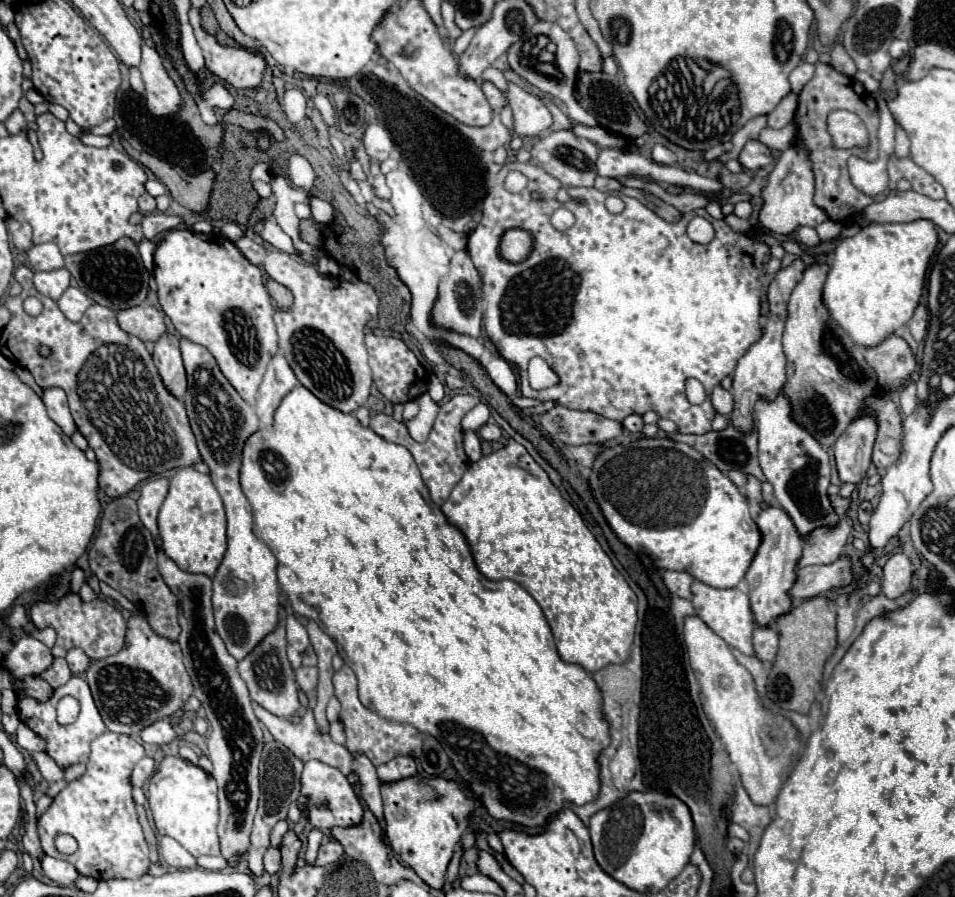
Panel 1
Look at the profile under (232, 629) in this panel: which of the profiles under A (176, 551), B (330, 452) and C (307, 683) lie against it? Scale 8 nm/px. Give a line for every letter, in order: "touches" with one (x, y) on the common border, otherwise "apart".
A: touches (226, 522)
B: touches (240, 466)
C: apart

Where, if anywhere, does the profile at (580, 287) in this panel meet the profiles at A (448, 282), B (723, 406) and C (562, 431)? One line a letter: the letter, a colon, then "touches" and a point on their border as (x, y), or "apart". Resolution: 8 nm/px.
A: touches (480, 282)
B: touches (711, 406)
C: touches (588, 410)

